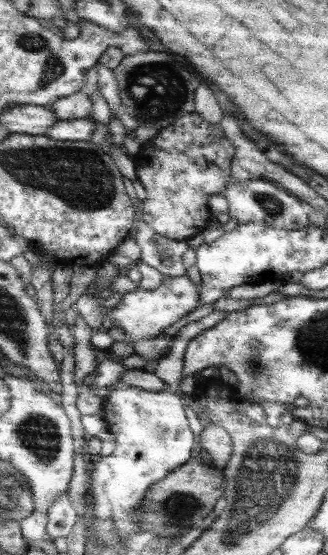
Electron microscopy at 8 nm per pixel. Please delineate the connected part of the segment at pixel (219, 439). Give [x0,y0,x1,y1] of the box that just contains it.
[198,426,232,473]

